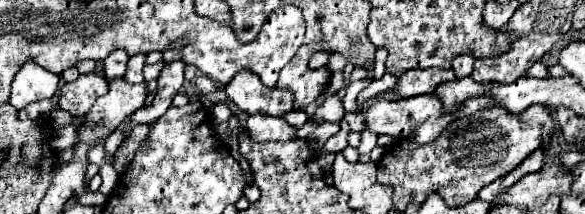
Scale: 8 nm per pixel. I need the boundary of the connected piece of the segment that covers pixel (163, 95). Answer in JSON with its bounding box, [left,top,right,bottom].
[128,61,184,133]

